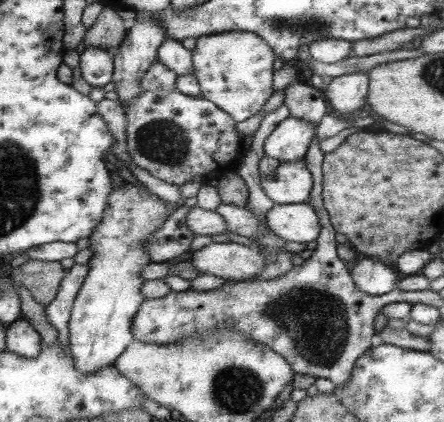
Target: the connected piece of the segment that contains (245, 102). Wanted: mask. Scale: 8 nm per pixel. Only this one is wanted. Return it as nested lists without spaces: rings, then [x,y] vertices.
[[[230,31],[210,36],[200,36],[195,40],[195,46],[190,53],[193,66],[192,75],[199,84],[200,96],[223,110],[235,123],[254,116],[263,108],[264,101],[272,96],[272,74],[274,74],[272,64],[274,64],[274,59],[277,56],[255,34]]]

